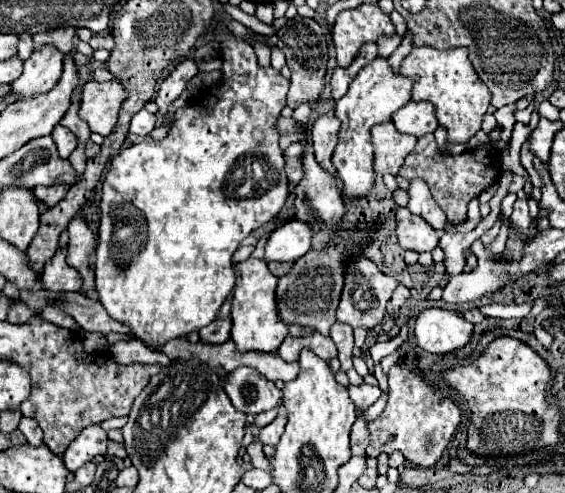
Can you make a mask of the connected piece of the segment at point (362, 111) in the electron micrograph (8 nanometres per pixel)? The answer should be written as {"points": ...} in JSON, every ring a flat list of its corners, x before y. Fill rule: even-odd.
{"points":[[377,56,373,62,363,66,355,80,351,82,347,94,337,100,335,116,341,120,339,128,339,144,333,154,333,164,343,180,343,194,353,200,365,196,373,188,375,172,373,172,373,142,371,142,371,128,379,122,389,122,391,114,397,112,411,100,413,80,393,72,387,58]]}

